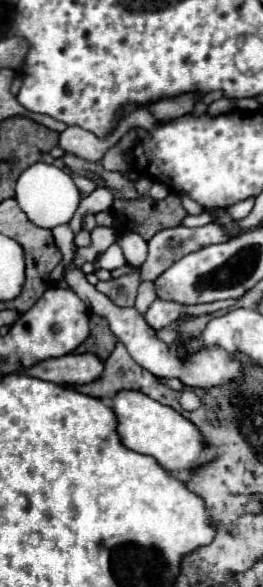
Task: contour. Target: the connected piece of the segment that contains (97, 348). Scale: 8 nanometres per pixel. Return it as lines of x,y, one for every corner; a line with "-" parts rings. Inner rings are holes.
92,315
90,317
90,335
88,339
76,349
76,353
94,353
98,359
106,361
116,345
116,337
108,327
108,321
104,317

